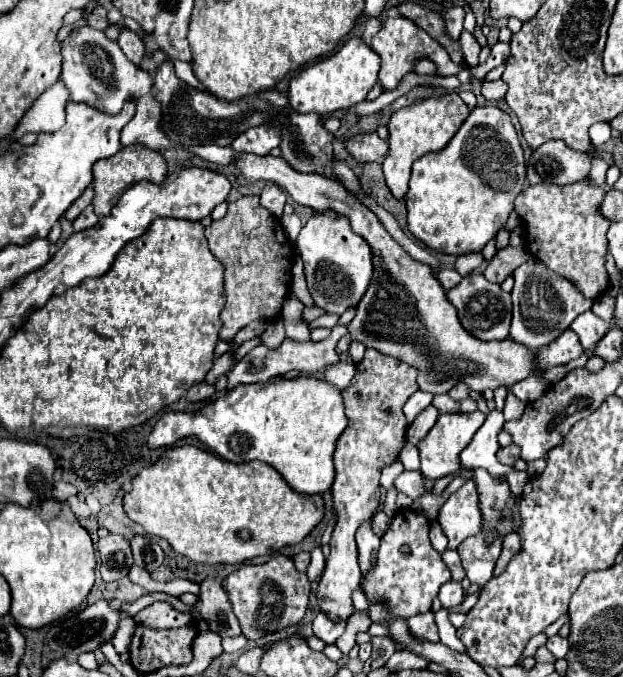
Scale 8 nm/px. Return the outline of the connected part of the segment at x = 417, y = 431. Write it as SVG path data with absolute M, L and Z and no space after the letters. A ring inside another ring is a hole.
M429 405L427 409L423 409L423 411L415 417L415 421L409 425L409 429L407 429L407 441L409 441L411 445L417 445L417 443L429 433L429 429L435 425L437 417L439 417L439 411L437 411L433 405Z

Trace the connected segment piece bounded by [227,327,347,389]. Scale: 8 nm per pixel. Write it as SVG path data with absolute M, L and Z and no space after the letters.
M333 327L331 335L319 343L299 343L299 341L291 341L285 339L277 349L267 349L263 345L255 347L251 353L247 353L231 371L229 371L229 381L227 381L227 389L235 389L241 383L263 383L269 381L273 377L281 377L287 371L299 371L303 375L313 375L317 371L323 371L329 365L339 363L339 355L335 353L335 345L337 341L345 335L347 327Z

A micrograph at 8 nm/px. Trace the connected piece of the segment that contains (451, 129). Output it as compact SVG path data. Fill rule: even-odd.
M457 93L423 99L393 113L389 121L389 153L383 161L383 175L395 199L403 199L407 193L407 183L409 183L413 161L431 151L441 151L459 131L459 127L469 117L469 113L471 113L469 107L461 101Z

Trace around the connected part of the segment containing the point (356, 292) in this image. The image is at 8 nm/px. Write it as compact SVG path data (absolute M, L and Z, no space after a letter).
M313 213L307 225L301 229L297 243L315 307L335 315L341 315L349 307L357 307L369 287L373 261L369 243L353 233L347 217L333 217L333 213Z

